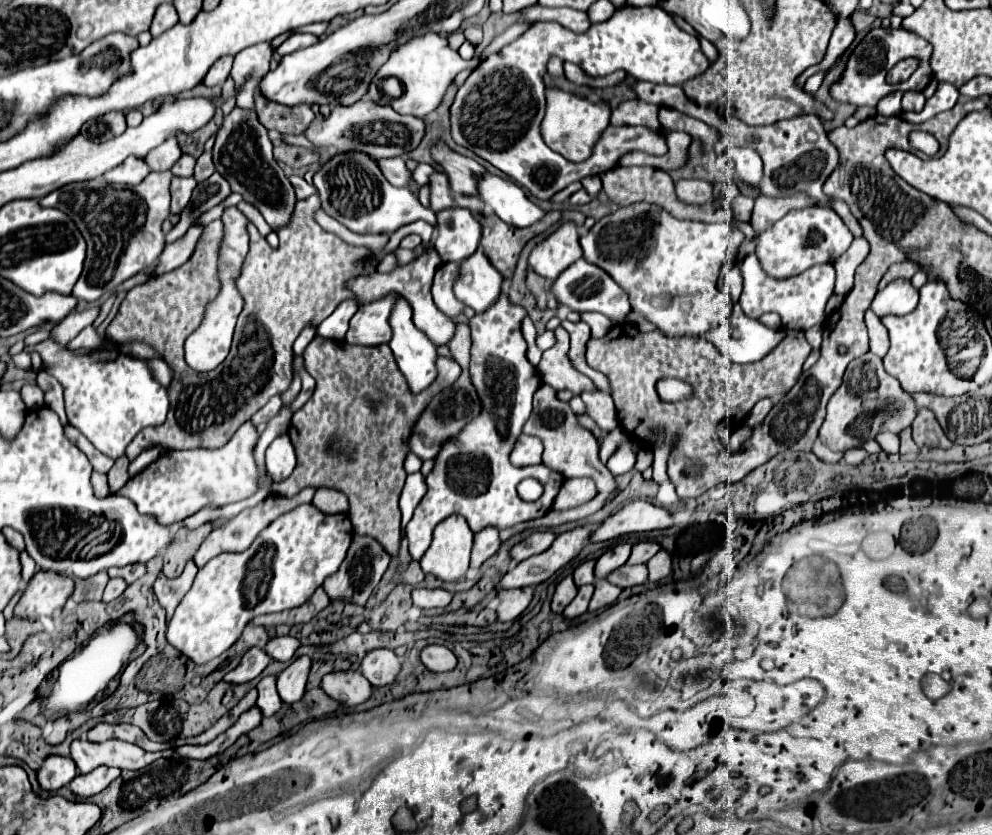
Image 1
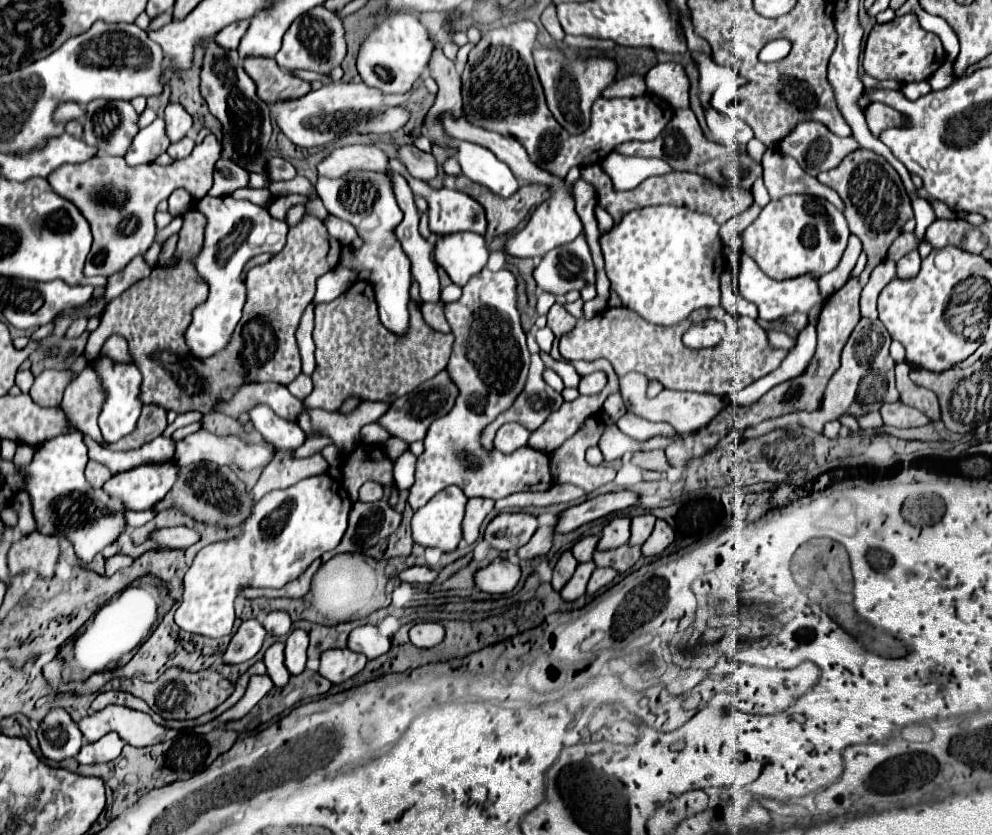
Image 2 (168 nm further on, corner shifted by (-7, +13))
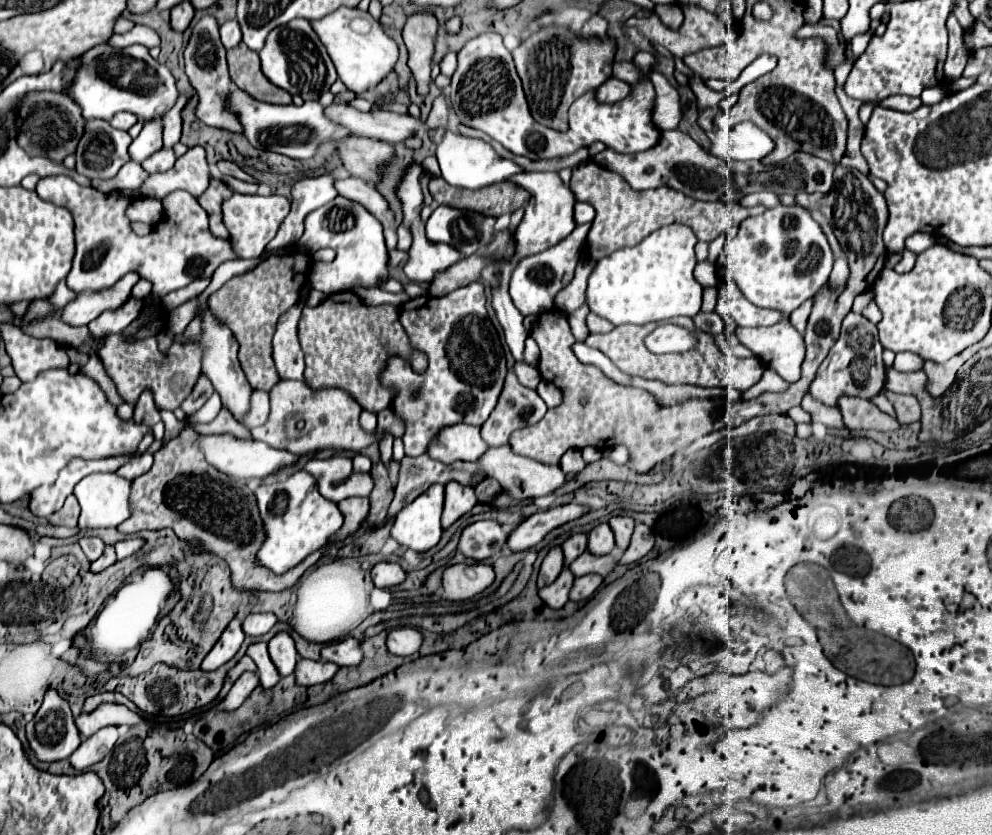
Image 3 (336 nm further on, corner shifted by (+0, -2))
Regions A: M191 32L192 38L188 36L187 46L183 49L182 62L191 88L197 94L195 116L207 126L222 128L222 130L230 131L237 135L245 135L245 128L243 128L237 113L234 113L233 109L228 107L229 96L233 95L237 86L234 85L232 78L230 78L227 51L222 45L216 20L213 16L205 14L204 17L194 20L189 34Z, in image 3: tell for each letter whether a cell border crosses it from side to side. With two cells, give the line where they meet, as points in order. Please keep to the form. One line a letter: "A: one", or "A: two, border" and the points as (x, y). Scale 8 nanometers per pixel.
A: one

